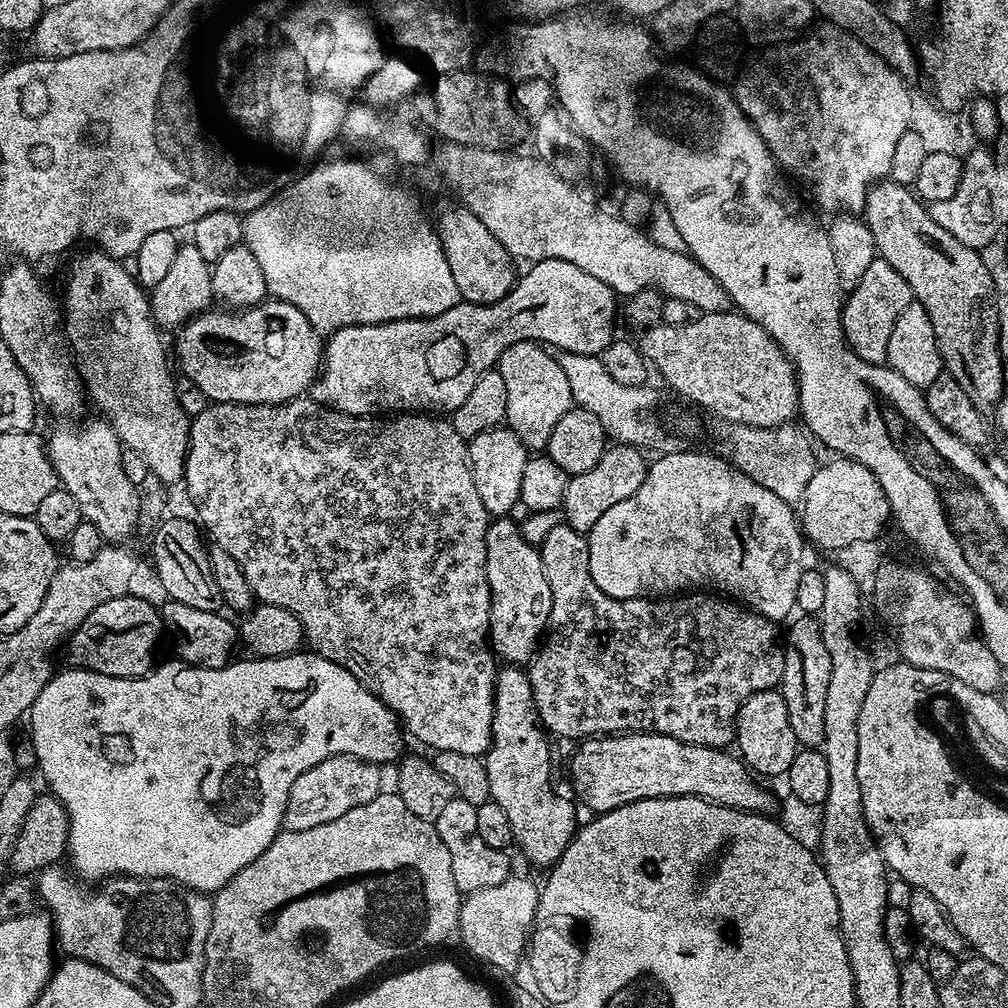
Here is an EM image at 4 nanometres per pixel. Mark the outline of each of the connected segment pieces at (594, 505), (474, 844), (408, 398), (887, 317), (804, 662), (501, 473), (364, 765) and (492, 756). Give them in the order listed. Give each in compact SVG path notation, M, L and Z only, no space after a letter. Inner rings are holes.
M613 443L605 447L602 458L598 458L598 466L594 470L588 470L586 474L578 474L571 477L566 486L564 503L562 505L562 520L576 532L587 534L610 510L610 506L618 506L618 502L626 502L642 486L642 482L648 476L649 461L644 460L645 453L639 447L629 444Z
M462 799L449 802L435 820L438 838L446 842L446 850L450 850L450 866L454 869L454 882L458 882L461 894L486 890L486 886L498 886L498 882L506 882L513 875L512 860L507 851L486 846L478 835L478 814L476 805Z
M538 260L529 268L532 269L525 276L523 273L516 283L512 285L512 289L493 304L466 304L461 302L442 314L432 316L429 320L395 320L385 324L359 324L358 326L348 326L338 332L331 333L327 337L326 347L322 352L322 371L319 373L316 383L310 389L311 399L317 400L319 404L324 405L326 408L333 408L351 416L371 416L376 418L381 414L451 414L458 410L458 406L462 406L462 402L466 402L466 398L470 398L470 390L474 390L474 386L480 381L482 374L493 371L497 367L502 350L514 346L514 342L534 340L541 346L559 350L561 353L573 352L578 355L599 357L600 352L606 350L606 346L612 344L614 339L612 327L616 324L615 316L618 316L618 304L616 308L618 297L611 286L606 282L598 282L598 278L594 278L594 274L586 274L582 270L578 270L578 266L574 266L574 262Z
M879 258L870 262L866 274L862 274L862 278L858 278L858 282L847 293L840 313L844 337L862 362L887 365L887 347L890 346L894 322L898 322L898 314L902 314L902 310L913 302L914 297L906 278L902 278L902 274L898 274L890 262Z
M797 615L788 626L788 636L786 632L782 640L784 669L778 690L784 695L786 714L790 714L790 727L794 729L797 745L820 748L826 734L826 689L830 686L832 669L830 654L826 651L826 642L822 642L820 621L815 615Z
M497 426L473 436L467 441L467 446L468 465L472 471L474 486L478 489L478 498L482 498L482 506L486 506L489 517L507 517L511 513L508 511L520 504L522 474L530 458L529 449L525 448L524 443L507 426Z
M331 756L326 762L318 762L318 766L306 770L306 774L301 774L294 786L290 786L283 831L311 830L314 826L322 826L322 822L334 822L334 818L346 814L346 810L354 810L354 806L370 802L382 791L380 772L377 765L353 756Z
M520 666L501 667L496 674L496 696L492 701L492 747L483 757L486 775L490 777L491 799L508 815L515 847L524 851L530 863L551 866L578 831L577 805L559 796L552 785L550 736L536 712L527 671Z

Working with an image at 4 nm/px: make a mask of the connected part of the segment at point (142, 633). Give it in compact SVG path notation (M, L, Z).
M129 594L102 602L82 621L66 641L67 663L74 668L106 674L114 678L133 679L153 671L152 655L162 637L160 610L154 603Z

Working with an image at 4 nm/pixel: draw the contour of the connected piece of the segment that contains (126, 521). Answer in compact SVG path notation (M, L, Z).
M102 418L88 420L80 428L70 422L58 427L46 442L48 456L59 483L74 495L82 510L83 521L94 526L110 544L122 544L132 535L144 512L139 487L127 479L122 469L123 445L112 425Z

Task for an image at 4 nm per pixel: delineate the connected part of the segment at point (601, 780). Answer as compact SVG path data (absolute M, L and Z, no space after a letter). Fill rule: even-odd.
M625 732L603 738L589 738L577 748L580 749L572 756L572 788L576 791L575 799L581 805L584 803L592 814L609 812L630 802L671 796L700 796L704 800L712 801L713 804L737 808L743 812L775 813L775 794L767 792L760 785L763 783L753 775L739 755L732 753L731 756L731 751L722 748L694 746L686 742L678 742L678 738L653 732Z

